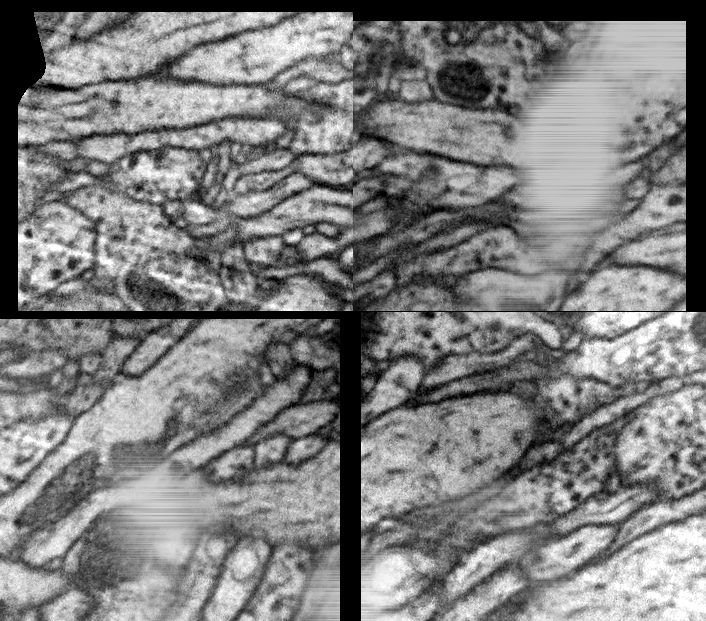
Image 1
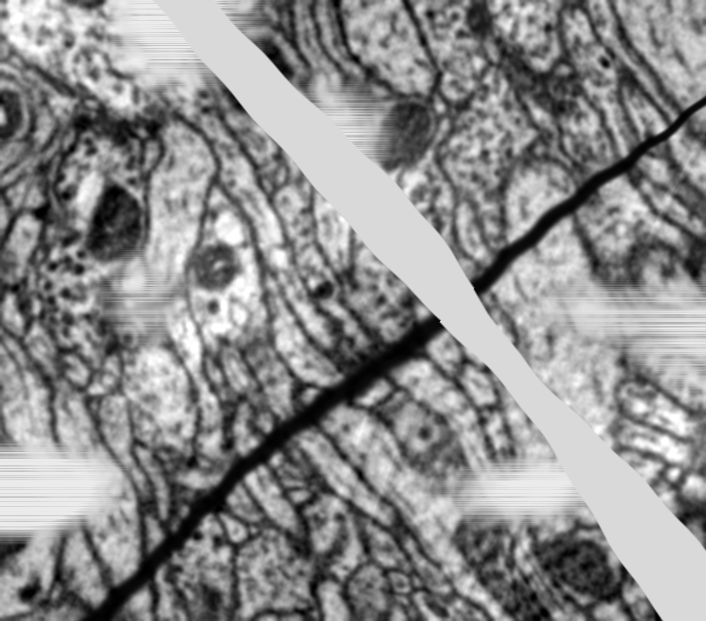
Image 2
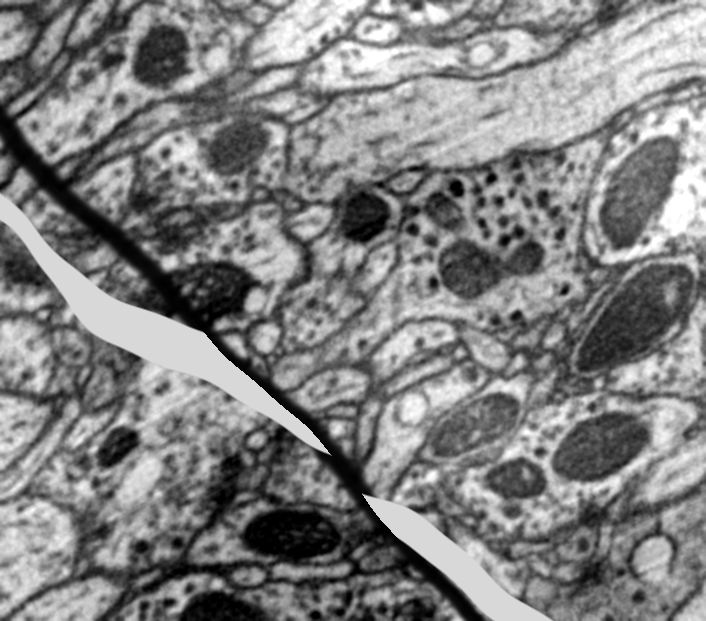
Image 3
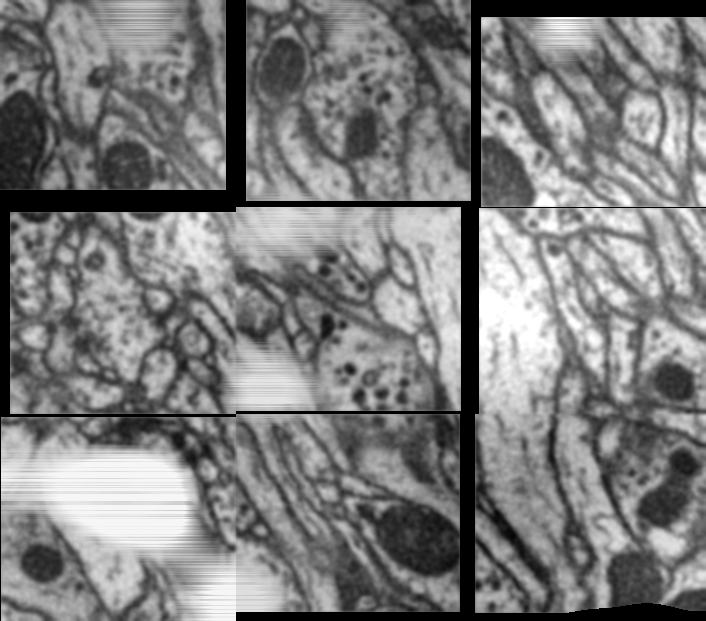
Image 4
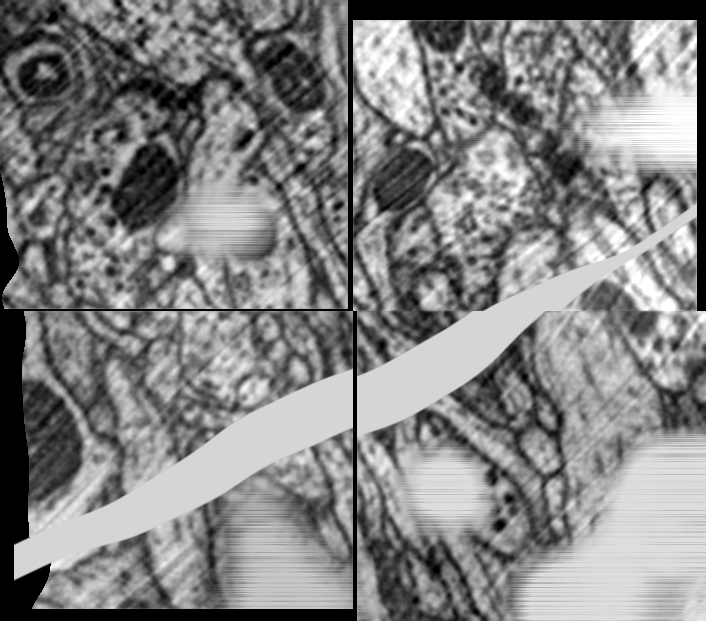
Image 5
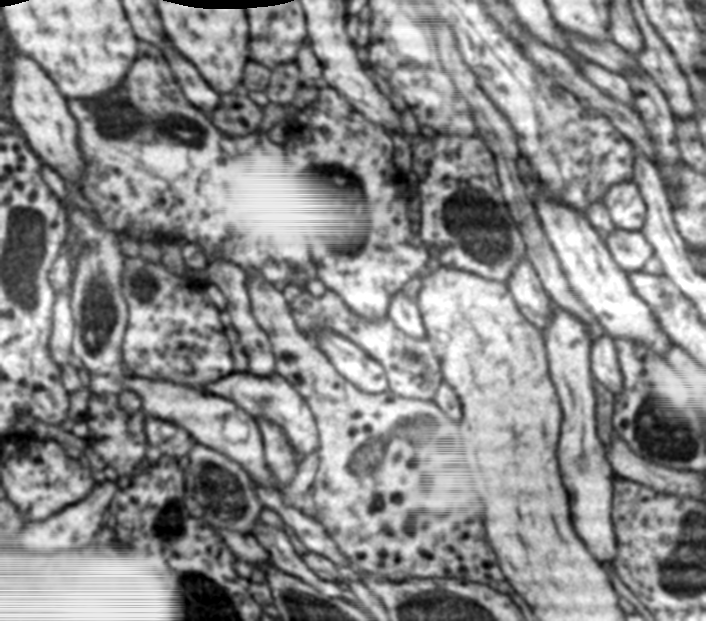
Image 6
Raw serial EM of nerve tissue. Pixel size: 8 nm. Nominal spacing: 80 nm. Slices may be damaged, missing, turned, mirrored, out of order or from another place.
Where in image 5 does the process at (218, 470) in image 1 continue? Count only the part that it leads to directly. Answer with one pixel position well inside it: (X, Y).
(553, 486)

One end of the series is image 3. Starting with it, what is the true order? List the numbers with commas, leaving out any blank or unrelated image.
3, 6, 4, 5, 2, 1

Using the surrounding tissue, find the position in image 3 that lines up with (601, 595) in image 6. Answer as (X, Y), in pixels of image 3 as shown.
(625, 31)

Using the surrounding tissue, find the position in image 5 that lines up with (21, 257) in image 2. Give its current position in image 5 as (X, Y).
(54, 208)

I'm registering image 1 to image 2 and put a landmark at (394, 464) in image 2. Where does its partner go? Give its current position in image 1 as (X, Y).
(205, 356)

